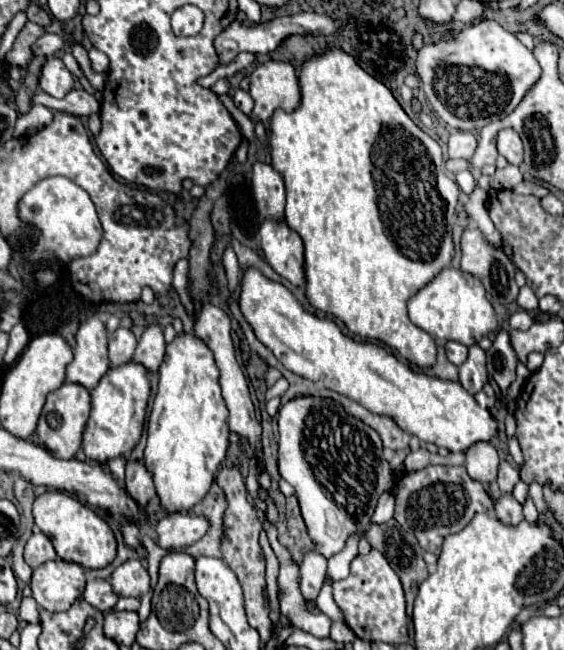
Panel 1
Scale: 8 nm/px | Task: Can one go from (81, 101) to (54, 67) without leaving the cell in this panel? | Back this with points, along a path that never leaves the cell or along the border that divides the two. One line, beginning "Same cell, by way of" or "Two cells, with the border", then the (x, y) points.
Two cells, with the border (38, 89), (43, 89), (45, 92), (47, 92), (47, 94), (50, 94), (55, 98), (64, 98), (67, 95), (67, 92), (70, 92), (76, 85)

